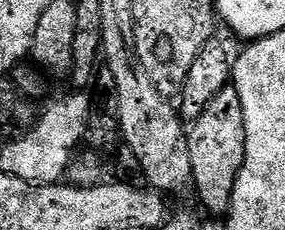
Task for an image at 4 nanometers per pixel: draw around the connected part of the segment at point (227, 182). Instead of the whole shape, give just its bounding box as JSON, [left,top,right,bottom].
[187,87,244,205]

